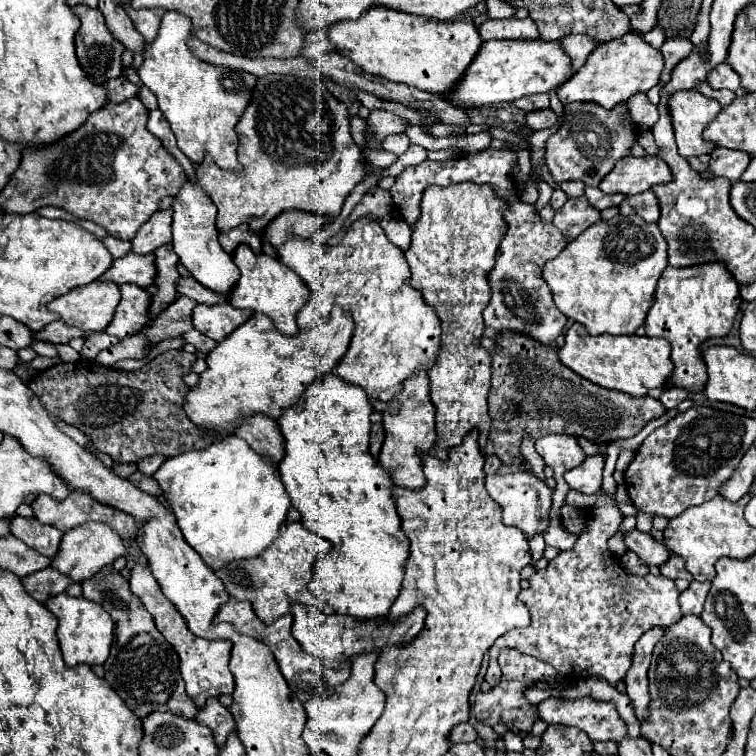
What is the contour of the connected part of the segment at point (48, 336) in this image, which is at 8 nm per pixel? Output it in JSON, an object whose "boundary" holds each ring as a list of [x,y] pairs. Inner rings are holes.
{"boundary":[[[54,321],[54,323],[46,325],[40,333],[36,331],[36,333],[32,333],[32,335],[34,335],[34,339],[38,339],[38,341],[48,341],[48,343],[58,345],[58,343],[68,343],[68,341],[74,339],[74,337],[82,337],[84,331],[78,329],[78,327],[68,327],[64,321]]]}

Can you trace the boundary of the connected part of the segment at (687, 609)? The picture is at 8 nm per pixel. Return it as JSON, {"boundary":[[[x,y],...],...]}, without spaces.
{"boundary":[[[692,581],[690,587],[684,593],[680,593],[682,615],[700,615],[704,601],[706,601],[706,595],[708,595],[708,589],[710,589],[708,581],[704,581],[704,583]]]}

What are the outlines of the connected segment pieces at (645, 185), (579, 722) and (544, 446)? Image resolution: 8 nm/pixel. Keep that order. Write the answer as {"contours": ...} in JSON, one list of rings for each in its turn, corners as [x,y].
{"contours":[[[[628,155],[616,167],[608,173],[608,179],[600,183],[600,189],[606,195],[622,193],[622,195],[638,195],[642,191],[648,191],[652,185],[668,183],[672,179],[672,173],[668,165],[652,155],[646,157],[634,157]]],[[[590,697],[576,701],[546,699],[538,703],[538,715],[546,725],[580,727],[592,741],[620,741],[626,735],[626,723],[620,719],[616,705]]],[[[546,435],[536,441],[536,451],[544,457],[544,463],[554,469],[554,479],[560,481],[562,475],[584,461],[584,451],[570,435]]]]}

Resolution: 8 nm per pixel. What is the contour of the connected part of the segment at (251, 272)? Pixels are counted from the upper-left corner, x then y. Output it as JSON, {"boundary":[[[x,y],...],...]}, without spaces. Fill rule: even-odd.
{"boundary":[[[242,243],[234,251],[232,257],[240,269],[240,279],[228,293],[228,301],[232,303],[232,307],[264,313],[274,321],[274,325],[280,333],[294,335],[298,331],[296,313],[302,309],[302,305],[308,301],[308,295],[310,295],[306,283],[292,269],[284,267],[276,257],[270,257],[264,253],[256,255],[246,243]]]}

